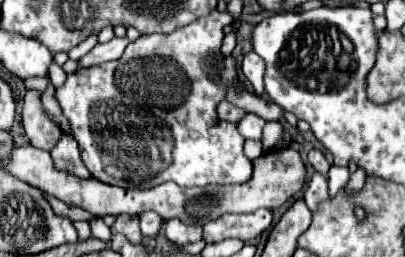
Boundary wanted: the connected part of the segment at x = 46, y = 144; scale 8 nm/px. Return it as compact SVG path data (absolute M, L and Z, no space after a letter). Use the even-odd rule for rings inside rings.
M28 90L24 96L24 110L22 110L22 126L30 144L40 150L52 150L58 138L62 138L62 130L44 114L42 108L42 92Z

